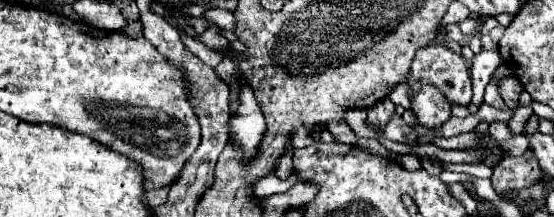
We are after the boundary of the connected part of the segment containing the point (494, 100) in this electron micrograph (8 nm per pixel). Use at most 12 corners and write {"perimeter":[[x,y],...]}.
{"perimeter":[[496,82],[486,86],[484,102],[495,108],[506,108],[496,92]]}

